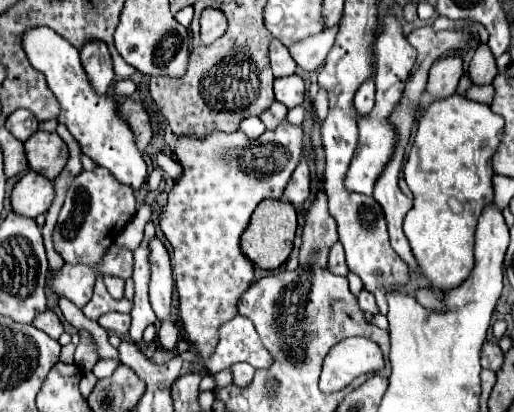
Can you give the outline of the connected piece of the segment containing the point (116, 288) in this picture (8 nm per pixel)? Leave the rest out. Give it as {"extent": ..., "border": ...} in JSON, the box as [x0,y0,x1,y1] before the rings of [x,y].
{"extent":[105,276,125,298],"border":[[[105,276],[105,286],[107,286],[107,290],[109,290],[109,294],[113,296],[113,298],[123,298],[123,286],[125,286],[125,282],[123,282],[123,278],[113,278],[113,276]]]}

